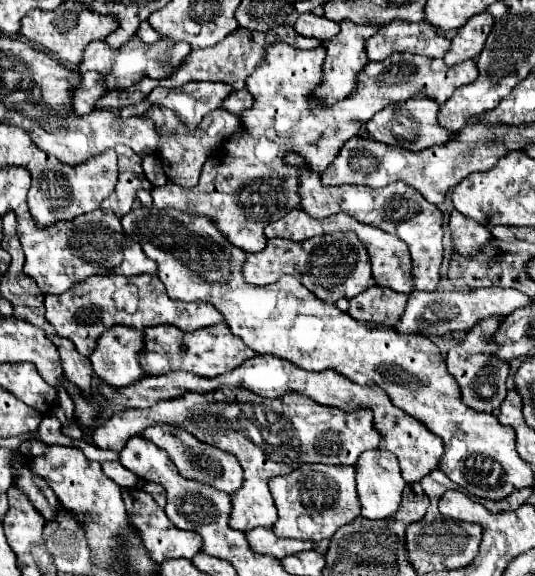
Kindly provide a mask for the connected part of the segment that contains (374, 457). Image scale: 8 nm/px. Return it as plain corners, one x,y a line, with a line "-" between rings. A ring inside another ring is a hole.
382,449
362,453
362,457
358,459
358,465
356,465
356,487
358,487
360,505
362,505
362,517
366,517
366,519
392,517
400,507
402,491
406,487
406,481
402,477
402,471
400,471
400,465
398,465
398,459
394,457
394,453
382,451

